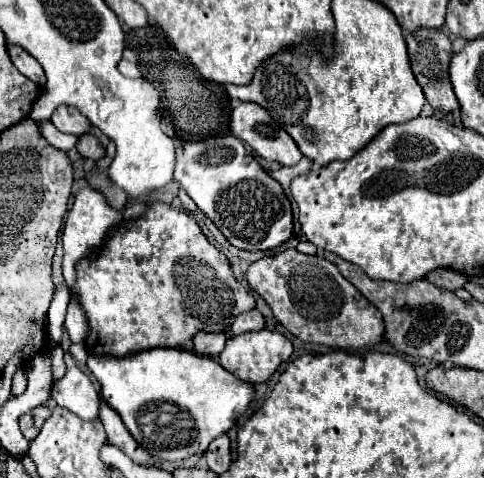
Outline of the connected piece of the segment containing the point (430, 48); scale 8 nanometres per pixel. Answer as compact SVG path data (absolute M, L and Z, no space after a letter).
M419 30L419 32L413 32L413 34L405 34L405 42L407 42L407 48L409 48L413 74L419 82L419 86L423 88L423 94L425 94L427 102L433 106L433 110L437 110L437 112L459 110L459 102L453 94L451 80L447 76L449 60L453 56L453 48L451 48L449 38L441 30Z

